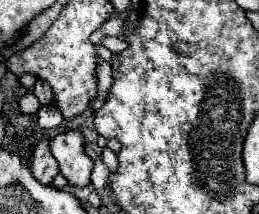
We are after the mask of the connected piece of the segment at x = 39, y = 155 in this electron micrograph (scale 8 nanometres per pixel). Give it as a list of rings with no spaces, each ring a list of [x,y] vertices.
[[[41,136],[39,144],[33,148],[33,156],[31,156],[31,170],[33,176],[41,182],[41,184],[51,184],[53,178],[59,174],[59,166],[51,154],[49,148],[49,136]]]

